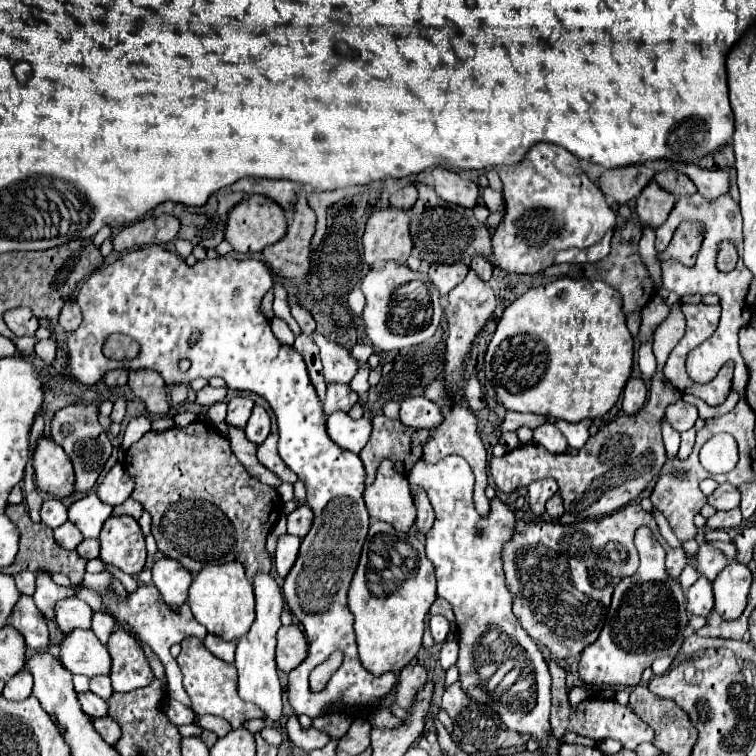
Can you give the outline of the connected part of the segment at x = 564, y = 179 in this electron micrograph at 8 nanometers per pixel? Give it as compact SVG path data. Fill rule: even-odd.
M535 143L521 163L497 167L497 171L503 181L505 217L493 235L493 255L501 269L541 273L554 264L593 261L591 245L601 241L615 225L615 213L609 209L601 189L583 173L575 155L553 143ZM585 247L589 251L577 251Z

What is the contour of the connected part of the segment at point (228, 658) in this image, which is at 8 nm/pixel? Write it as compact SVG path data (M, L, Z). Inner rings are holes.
M209 633L209 635L203 639L203 645L205 645L205 647L207 647L215 657L223 659L225 663L233 663L237 643L227 643L227 641L223 641L221 637L217 637L217 635L211 635L211 633Z

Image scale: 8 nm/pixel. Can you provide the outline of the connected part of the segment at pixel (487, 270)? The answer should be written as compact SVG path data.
M477 255L477 257L473 257L473 261L471 261L471 269L473 269L483 281L489 281L491 271L493 271L493 265L491 265L485 257Z

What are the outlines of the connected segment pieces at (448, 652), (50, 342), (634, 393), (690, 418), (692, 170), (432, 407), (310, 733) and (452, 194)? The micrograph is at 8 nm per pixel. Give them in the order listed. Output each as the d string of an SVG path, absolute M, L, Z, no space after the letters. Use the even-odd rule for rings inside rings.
M445 641L443 643L443 649L441 649L441 653L439 653L439 663L441 663L441 667L443 669L449 669L451 665L455 665L455 661L457 661L457 643L455 641Z
M51 337L51 339L43 339L43 341L39 341L39 343L35 345L35 355L37 355L39 359L43 359L45 365L51 365L53 359L55 359L55 347L57 347L57 343L55 343L53 337Z
M631 377L629 383L627 383L625 389L623 389L623 401L621 401L623 411L625 411L627 415L637 413L637 411L643 407L645 399L647 399L645 381L639 379L639 377Z
M677 401L673 405L669 405L667 413L665 413L667 421L677 429L677 431L687 431L695 425L697 421L697 407L689 405L685 401Z
M667 163L679 171L685 171L689 179L697 185L699 193L707 199L717 199L719 195L729 191L729 175L725 169L701 169L699 165L693 163Z
M407 397L401 403L399 421L405 427L413 427L413 429L435 427L437 423L441 423L439 405L429 401L429 399L425 399L425 397Z
M291 715L285 723L285 731L287 731L287 737L289 741L303 749L303 751L311 751L311 749L321 749L323 745L329 743L329 737L321 731L317 731L315 727L309 727L309 729L303 729L299 719L295 715Z
M443 167L433 169L433 179L435 179L435 191L441 199L457 203L461 207L473 207L477 203L479 187L473 181L461 179L457 173Z

